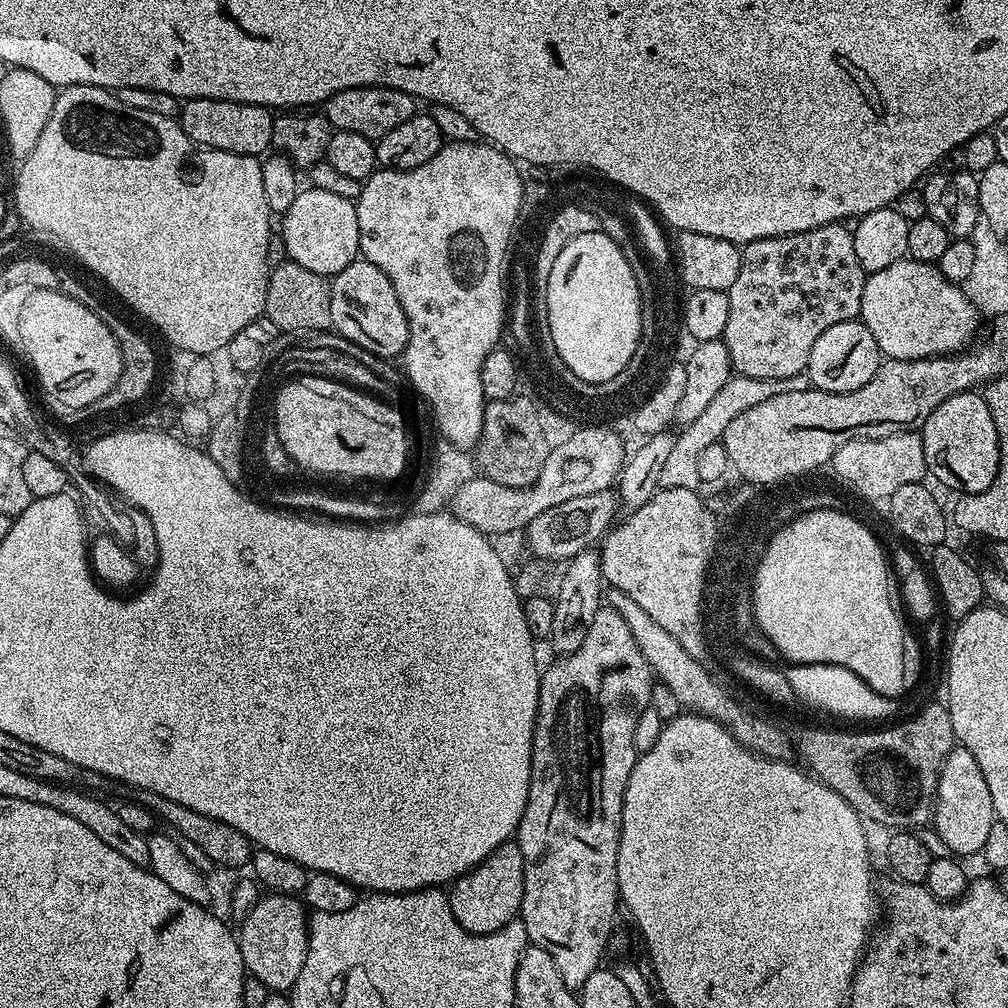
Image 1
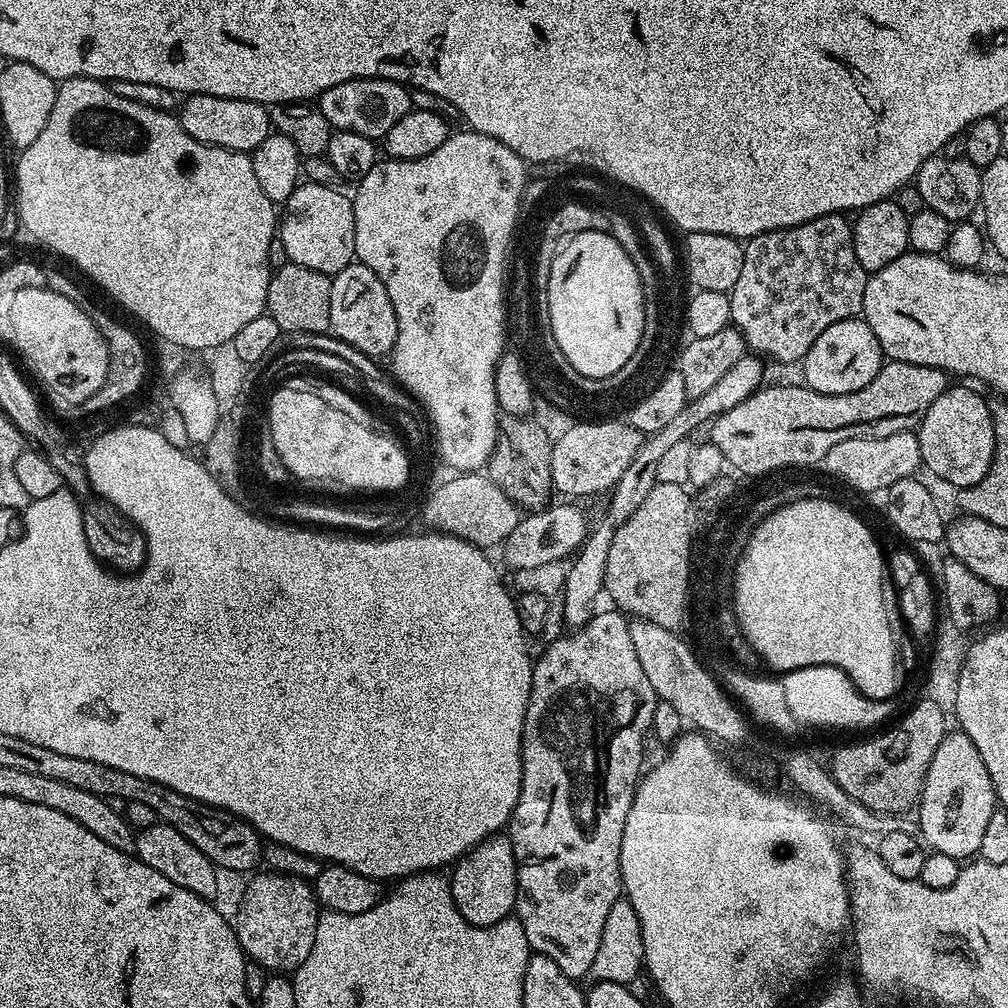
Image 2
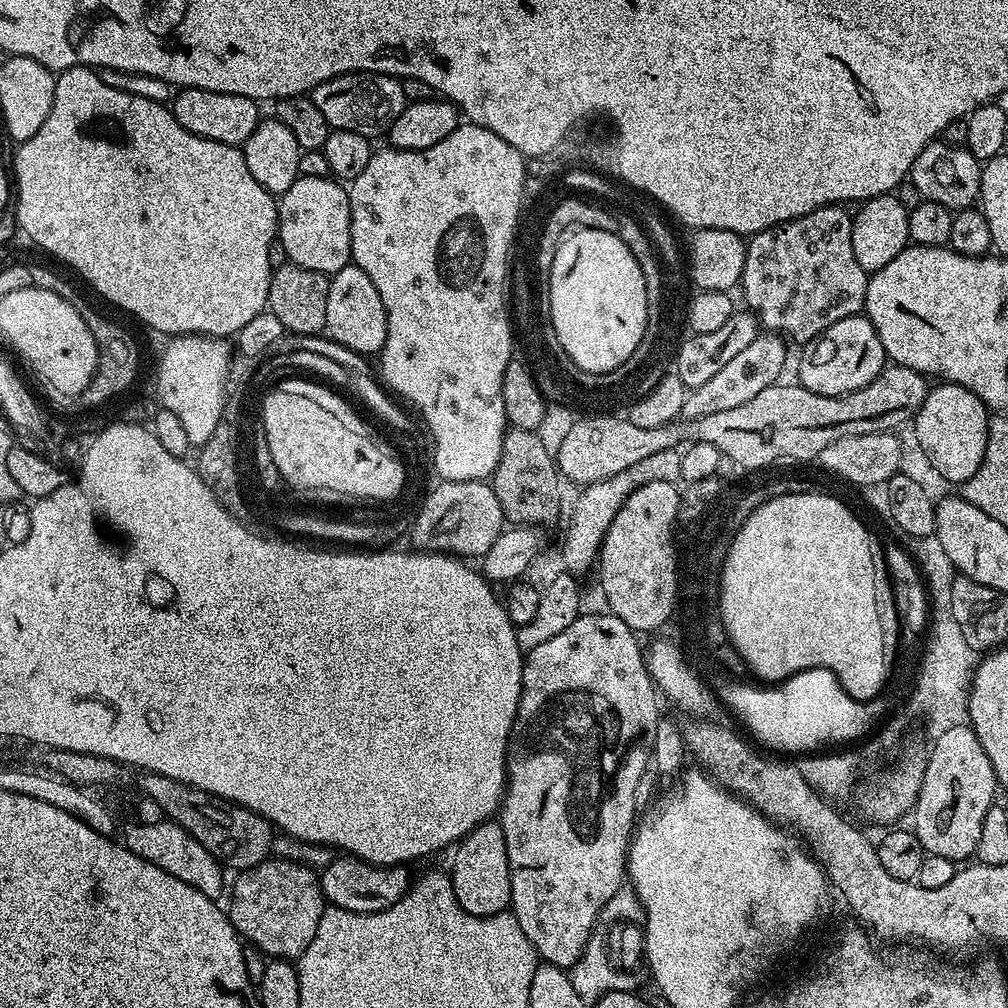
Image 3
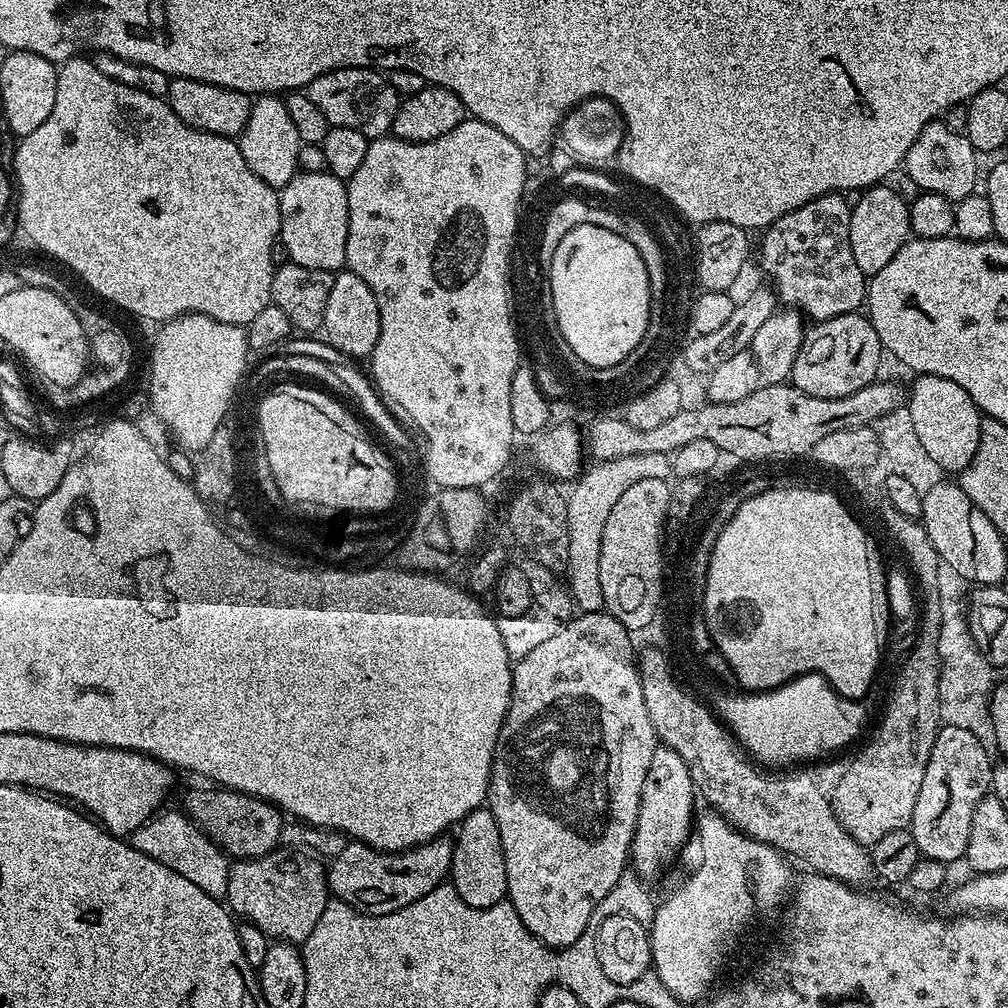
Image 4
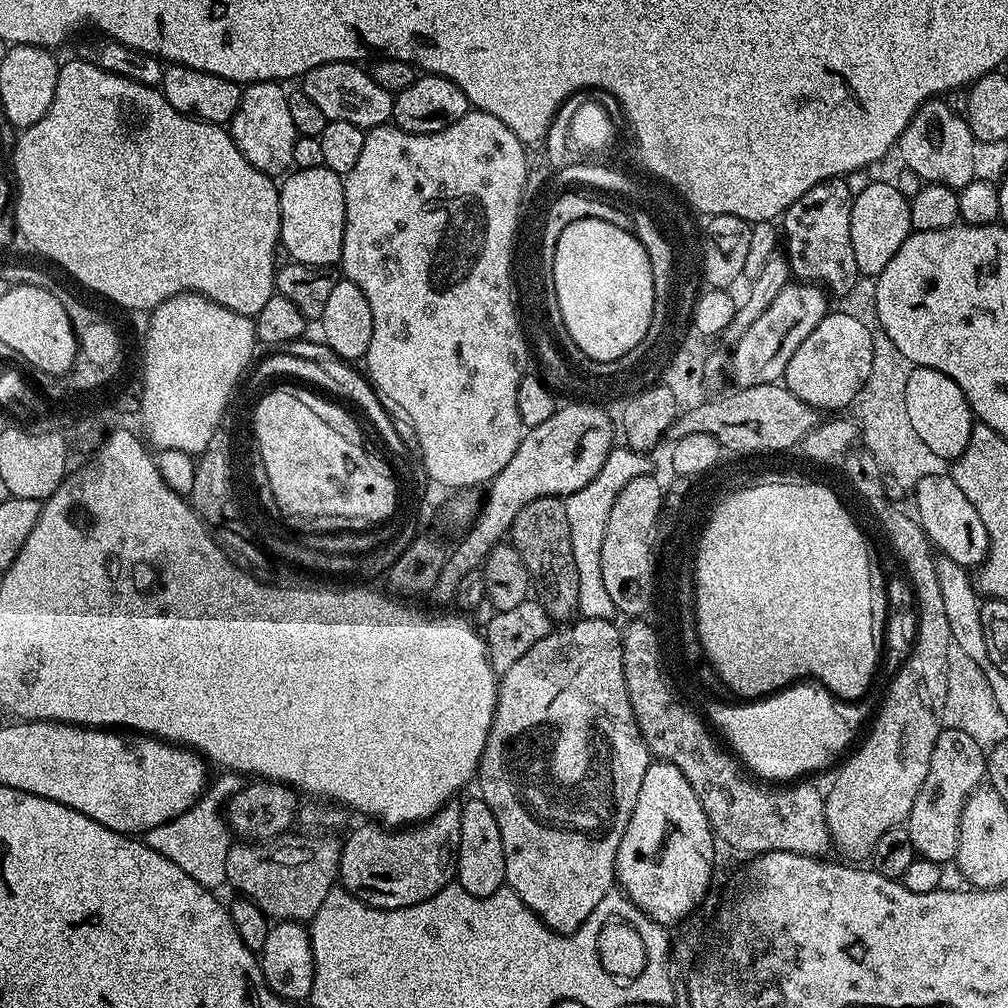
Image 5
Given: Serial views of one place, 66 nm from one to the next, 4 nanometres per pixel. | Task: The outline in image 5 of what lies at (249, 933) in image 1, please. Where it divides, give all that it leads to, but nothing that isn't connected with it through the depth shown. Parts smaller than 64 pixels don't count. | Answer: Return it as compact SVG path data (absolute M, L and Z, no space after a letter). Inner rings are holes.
M285 834L272 840L259 842L236 842L226 854L225 878L237 888L241 897L253 900L265 916L276 922L308 922L318 914L318 906L337 883L340 875L341 841L331 840L325 834Z

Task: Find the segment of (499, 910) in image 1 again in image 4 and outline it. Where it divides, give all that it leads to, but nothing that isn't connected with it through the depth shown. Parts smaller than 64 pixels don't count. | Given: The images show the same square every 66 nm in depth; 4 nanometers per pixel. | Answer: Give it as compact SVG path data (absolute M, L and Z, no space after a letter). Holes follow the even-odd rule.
M486 806L475 808L455 829L450 883L456 887L458 898L462 898L466 906L489 908L505 903L508 894L506 858L502 854L498 822L494 822L494 814Z

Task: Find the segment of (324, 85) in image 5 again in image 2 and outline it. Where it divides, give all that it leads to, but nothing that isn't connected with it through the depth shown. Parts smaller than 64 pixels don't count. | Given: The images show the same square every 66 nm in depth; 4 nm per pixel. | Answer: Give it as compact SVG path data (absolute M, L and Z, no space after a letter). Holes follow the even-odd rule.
M362 78L350 82L338 82L338 86L330 86L330 90L320 95L318 107L322 118L330 122L333 130L362 134L374 142L383 141L390 126L394 126L398 118L406 118L406 114L413 109L411 91L405 85L382 78Z

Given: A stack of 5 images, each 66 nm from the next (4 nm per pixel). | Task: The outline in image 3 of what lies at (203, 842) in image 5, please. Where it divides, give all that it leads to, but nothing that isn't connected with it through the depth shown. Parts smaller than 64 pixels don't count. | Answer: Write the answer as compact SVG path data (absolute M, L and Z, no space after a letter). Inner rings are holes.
M164 819L162 822L156 823L142 823L134 822L133 825L128 827L124 837L122 837L123 843L126 848L131 850L132 853L142 857L144 861L148 864L158 866L159 869L166 871L166 873L171 874L174 878L178 878L179 881L186 882L187 885L194 886L195 889L206 894L214 901L219 901L221 899L221 894L226 890L226 884L224 888L224 875L225 871L223 865L219 860L213 858L204 846L188 831L182 830L180 826L172 822L169 819Z

